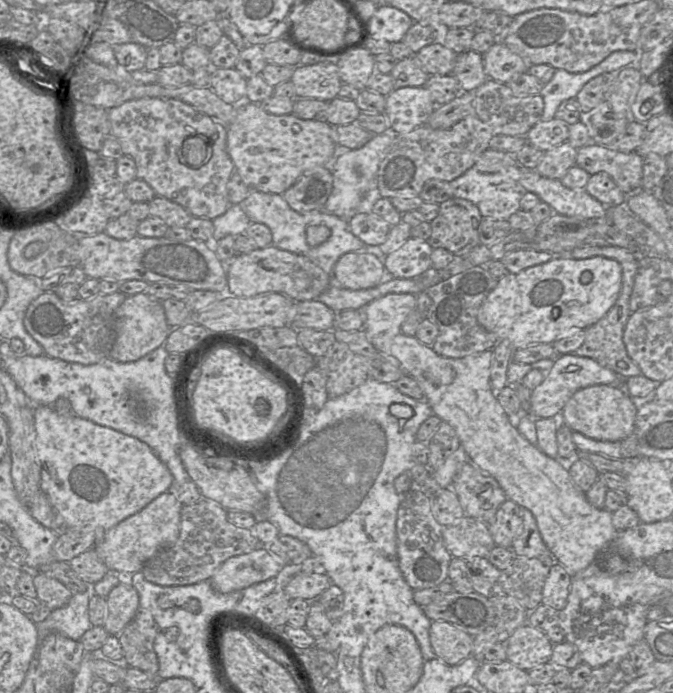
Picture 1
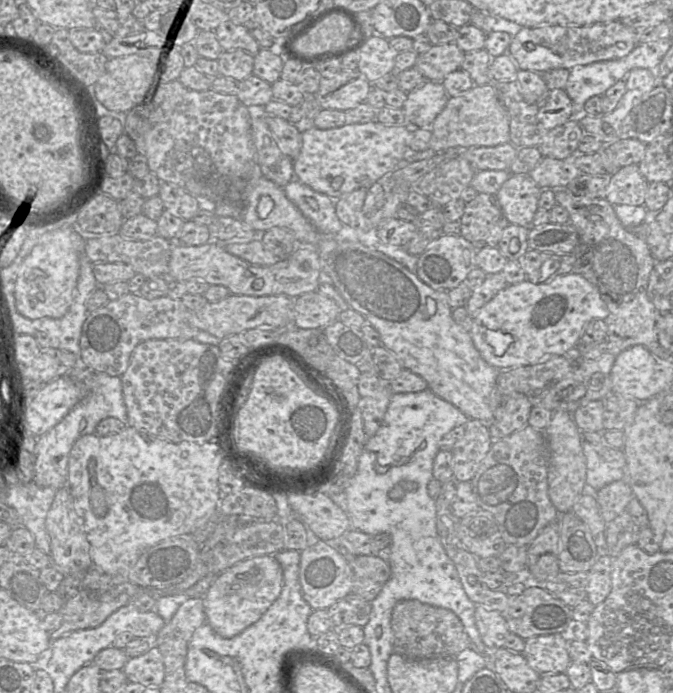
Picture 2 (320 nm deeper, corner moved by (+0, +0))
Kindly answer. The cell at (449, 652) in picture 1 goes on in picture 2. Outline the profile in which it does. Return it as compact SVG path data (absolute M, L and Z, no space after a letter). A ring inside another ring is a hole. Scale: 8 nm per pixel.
M476 606L475 624L482 642L491 649L504 647L510 633L502 613Z

